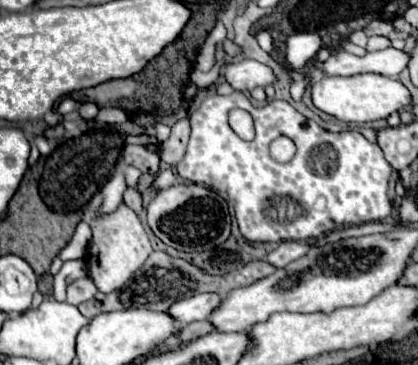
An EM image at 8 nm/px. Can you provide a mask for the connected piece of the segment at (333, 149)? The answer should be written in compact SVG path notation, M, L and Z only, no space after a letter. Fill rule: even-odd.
M235 92L229 96L207 94L189 112L191 136L183 160L177 164L181 178L195 184L209 184L226 202L230 203L237 214L239 232L249 242L285 242L297 240L307 242L319 238L321 234L333 232L341 226L359 226L365 222L377 222L391 216L395 210L389 198L389 184L393 180L393 166L385 160L381 148L365 140L359 132L327 132L313 120L301 116L291 104L281 100L271 100L261 108L251 106L249 98ZM241 108L253 116L255 140L243 142L229 126L229 110ZM277 136L289 136L297 152L291 162L281 164L271 160L269 144Z

